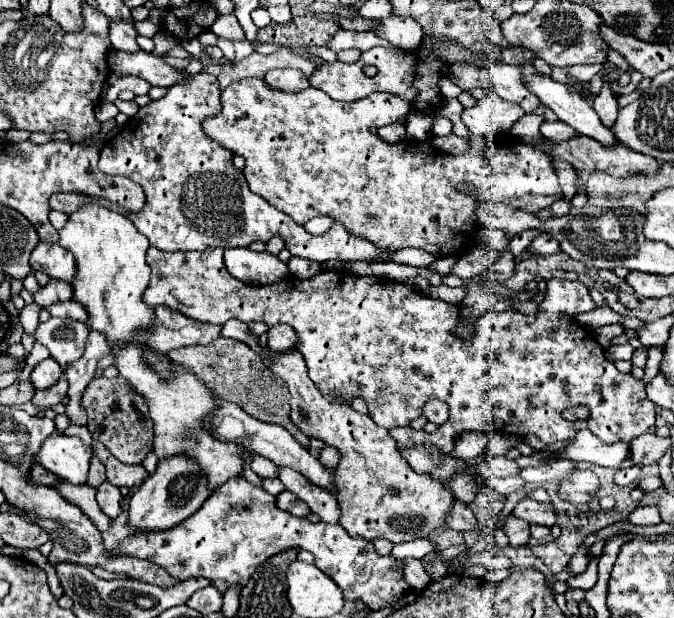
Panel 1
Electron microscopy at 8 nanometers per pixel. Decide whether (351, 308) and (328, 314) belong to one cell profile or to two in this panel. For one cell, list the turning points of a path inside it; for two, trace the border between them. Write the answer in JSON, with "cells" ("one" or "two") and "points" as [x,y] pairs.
{"cells":"one","points":[[350,307]]}

